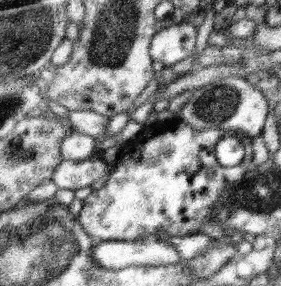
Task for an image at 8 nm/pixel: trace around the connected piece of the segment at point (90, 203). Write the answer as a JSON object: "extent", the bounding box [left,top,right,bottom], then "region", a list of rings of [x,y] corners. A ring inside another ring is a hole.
{"extent":[77,119,253,246],"region":[[[175,119],[175,120],[172,120],[170,123],[160,125],[159,129],[156,131],[156,134],[152,134],[152,136],[150,136],[150,138],[146,138],[146,140],[144,140],[144,142],[142,142],[142,144],[140,144],[140,142],[136,142],[135,140],[134,140],[134,144],[130,143],[130,158],[127,157],[127,152],[125,151],[126,156],[124,158],[122,158],[122,160],[120,160],[119,158],[116,160],[116,163],[113,166],[113,171],[109,174],[109,177],[107,180],[107,185],[102,186],[102,188],[100,188],[98,190],[93,190],[91,192],[91,194],[89,194],[84,200],[81,200],[83,202],[83,207],[82,207],[82,210],[80,211],[77,222],[82,226],[82,230],[89,236],[89,239],[92,241],[93,246],[96,246],[99,242],[107,241],[107,240],[134,240],[134,239],[140,238],[140,236],[144,236],[144,234],[156,234],[157,235],[160,231],[162,231],[163,233],[166,233],[167,235],[176,235],[176,236],[186,236],[186,235],[191,235],[194,233],[199,233],[200,228],[202,228],[202,225],[206,224],[206,222],[210,222],[211,206],[215,205],[218,202],[219,196],[222,194],[223,188],[227,185],[227,182],[240,180],[244,176],[244,173],[246,173],[247,170],[253,166],[252,165],[251,141],[252,141],[252,138],[249,137],[247,134],[244,134],[240,130],[234,130],[234,129],[226,129],[226,130],[206,129],[206,130],[202,130],[202,129],[193,127],[191,124],[184,123],[184,122],[182,122],[182,120],[179,120],[179,119]],[[227,135],[232,135],[234,137],[238,136],[238,138],[240,139],[240,142],[242,142],[242,144],[244,145],[244,148],[245,148],[244,158],[242,159],[242,162],[240,162],[240,164],[237,164],[236,166],[227,166],[227,167],[220,166],[220,164],[218,164],[218,161],[216,160],[216,157],[215,157],[216,143],[220,139],[222,139],[224,136],[227,136]],[[193,158],[196,158],[196,166],[198,166],[198,172],[194,172],[194,174],[190,174],[190,172],[188,172],[188,166],[190,166],[190,164],[192,164],[191,160]]]}

